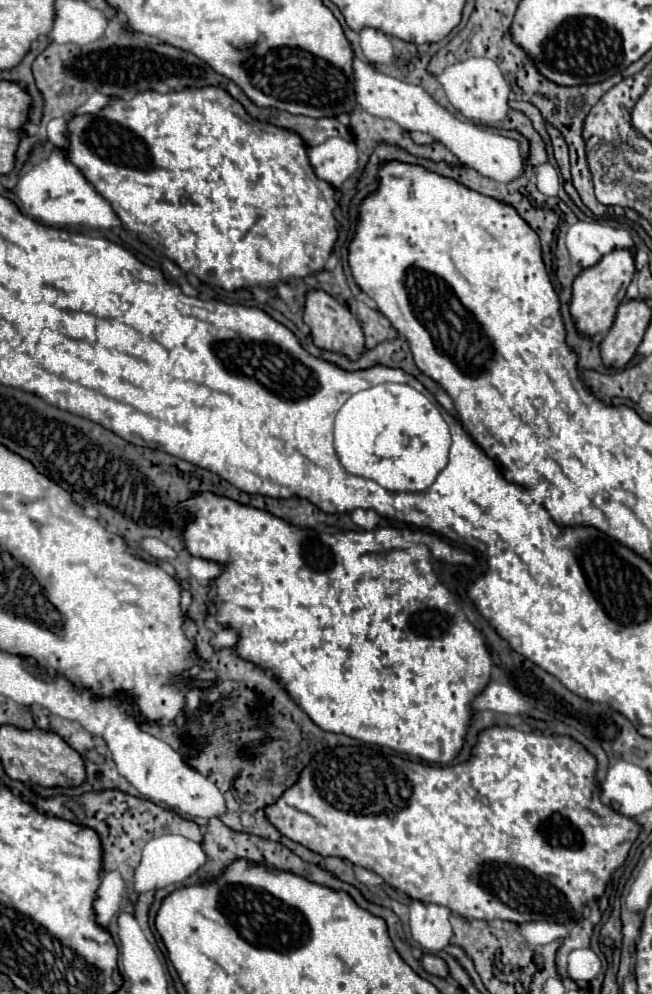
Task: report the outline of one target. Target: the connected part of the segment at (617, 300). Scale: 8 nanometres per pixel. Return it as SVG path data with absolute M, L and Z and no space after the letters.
M613 250L603 256L595 266L585 268L573 282L571 298L571 318L581 336L605 336L615 320L617 306L621 304L625 290L635 274L635 258L629 250Z

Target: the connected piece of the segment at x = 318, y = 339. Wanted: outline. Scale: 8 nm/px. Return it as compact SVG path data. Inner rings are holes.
M309 290L305 294L303 320L311 328L315 346L319 346L323 350L347 354L351 360L357 360L359 354L365 350L365 338L363 338L363 330L361 330L361 324L357 322L357 318L351 314L351 310L345 304L341 304L339 300L329 296L325 290Z

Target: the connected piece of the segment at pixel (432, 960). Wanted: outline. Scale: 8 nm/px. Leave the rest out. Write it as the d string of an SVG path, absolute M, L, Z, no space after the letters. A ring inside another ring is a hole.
M425 954L425 956L421 958L421 964L423 964L423 968L425 968L429 974L433 974L433 976L441 976L441 978L445 978L445 976L449 974L447 964L445 964L439 956Z

